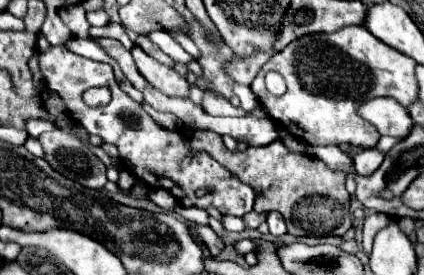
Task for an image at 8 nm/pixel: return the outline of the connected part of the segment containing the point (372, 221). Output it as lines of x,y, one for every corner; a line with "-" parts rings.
370,213
366,219
364,219
364,239
362,239
362,245
364,245
364,251
370,255
372,251
372,241
374,241
374,235
390,223
390,217
384,215
384,213

